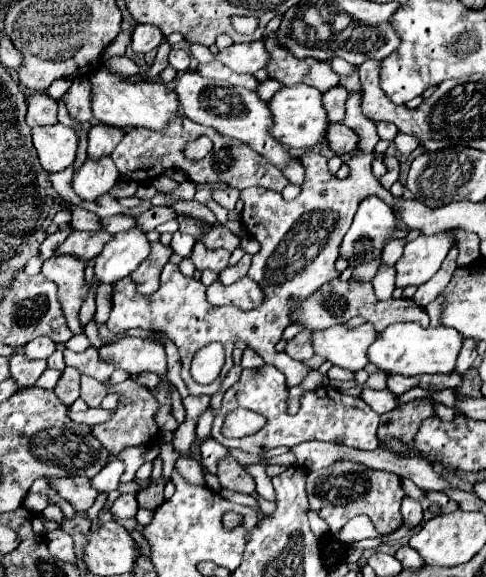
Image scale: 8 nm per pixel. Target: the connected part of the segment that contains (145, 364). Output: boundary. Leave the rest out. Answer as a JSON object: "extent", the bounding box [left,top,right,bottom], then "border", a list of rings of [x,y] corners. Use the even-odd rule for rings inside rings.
{"extent":[99,337,167,375],"border":[[[123,337],[117,343],[101,345],[99,357],[115,369],[127,371],[129,375],[137,375],[143,371],[165,375],[167,367],[163,345],[139,337]]]}

